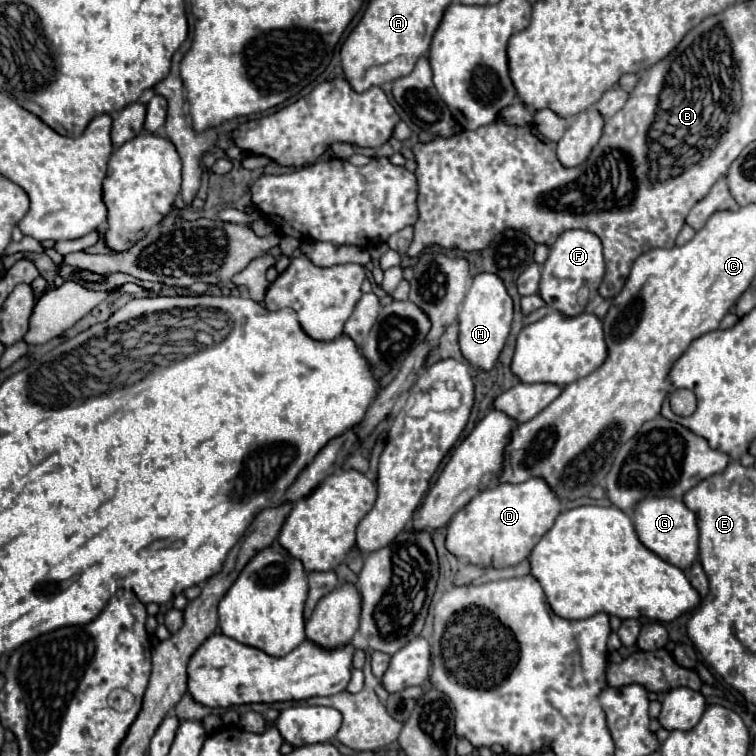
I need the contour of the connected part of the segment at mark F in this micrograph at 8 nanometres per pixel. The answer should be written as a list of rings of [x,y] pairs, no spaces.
[[[581,229],[565,231],[557,237],[553,247],[549,249],[547,261],[543,263],[539,295],[549,307],[561,311],[567,317],[575,317],[583,313],[583,307],[577,301],[579,289],[587,287],[591,297],[595,297],[603,275],[605,275],[605,261],[603,261],[603,249],[601,249],[599,237],[589,231],[581,231]]]

